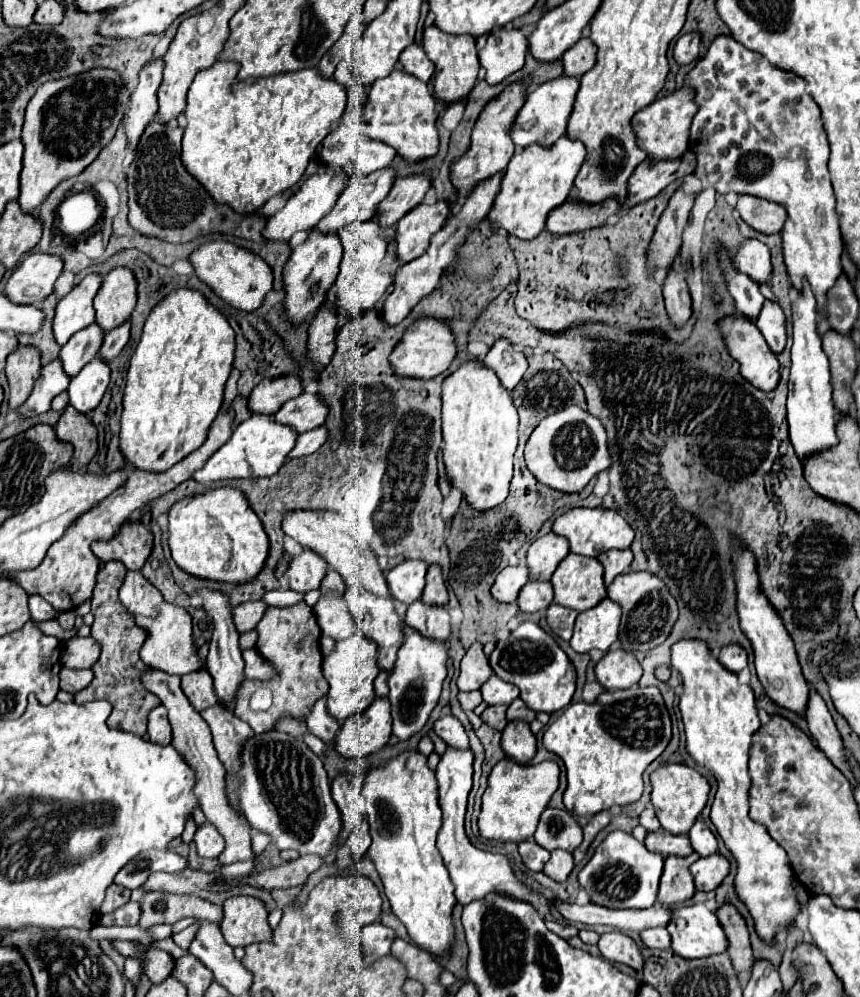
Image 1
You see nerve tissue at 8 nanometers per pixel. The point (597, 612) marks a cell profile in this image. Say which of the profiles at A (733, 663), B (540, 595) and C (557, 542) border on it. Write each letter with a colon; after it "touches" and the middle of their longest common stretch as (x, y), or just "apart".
A: apart
B: apart
C: apart

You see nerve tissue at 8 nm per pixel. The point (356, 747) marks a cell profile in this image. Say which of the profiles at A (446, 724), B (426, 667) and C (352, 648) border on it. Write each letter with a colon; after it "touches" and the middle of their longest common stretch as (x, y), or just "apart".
A: apart
B: touches (390, 714)
C: touches (359, 713)

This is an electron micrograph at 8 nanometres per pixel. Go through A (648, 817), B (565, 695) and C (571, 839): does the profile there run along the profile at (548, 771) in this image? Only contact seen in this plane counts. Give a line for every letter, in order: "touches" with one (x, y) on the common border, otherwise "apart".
A: apart
B: apart
C: touches (538, 821)

